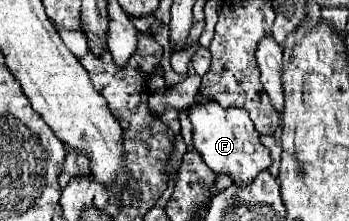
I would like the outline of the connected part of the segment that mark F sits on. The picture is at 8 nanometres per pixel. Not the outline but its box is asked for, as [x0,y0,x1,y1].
[188,101,272,187]

